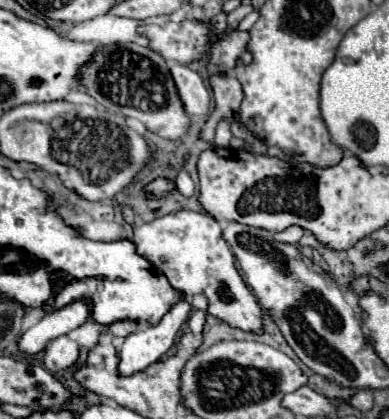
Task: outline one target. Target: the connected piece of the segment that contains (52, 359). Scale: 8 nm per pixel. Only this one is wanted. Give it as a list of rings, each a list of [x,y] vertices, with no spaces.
[[[60,336],[46,346],[44,366],[52,374],[72,368],[76,364],[76,360],[78,360],[78,344],[74,340],[70,340],[68,336]]]

